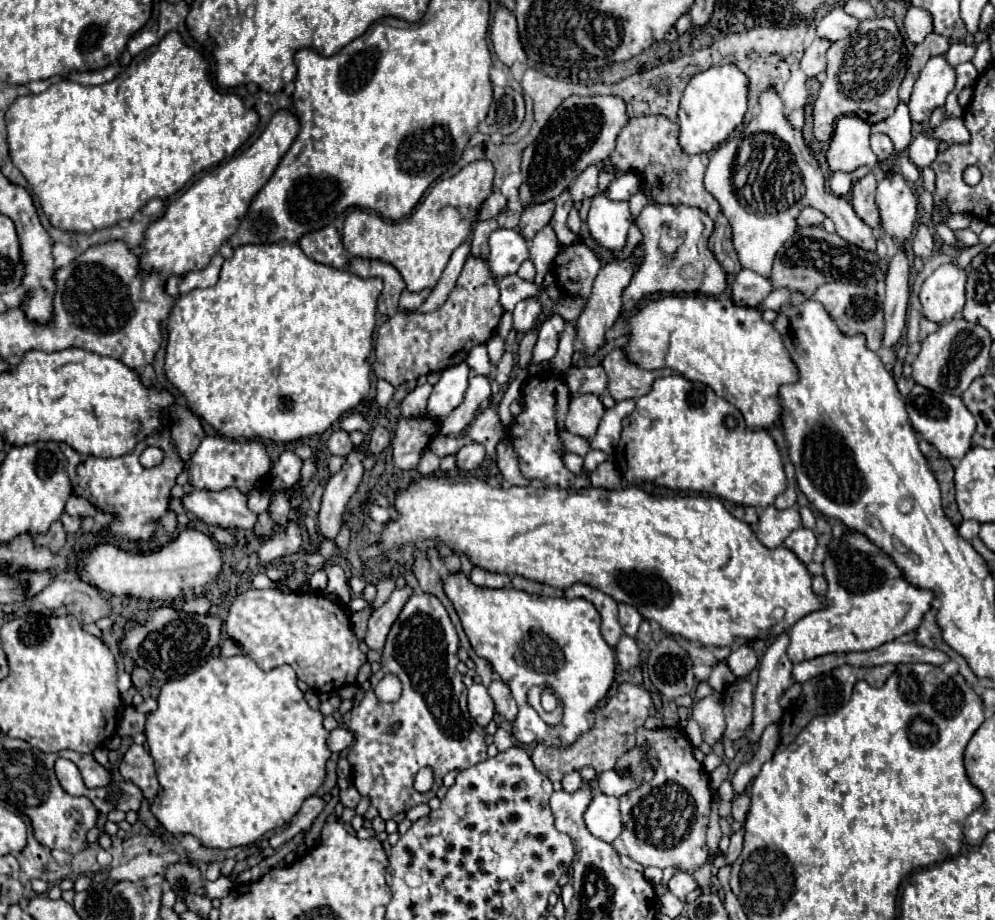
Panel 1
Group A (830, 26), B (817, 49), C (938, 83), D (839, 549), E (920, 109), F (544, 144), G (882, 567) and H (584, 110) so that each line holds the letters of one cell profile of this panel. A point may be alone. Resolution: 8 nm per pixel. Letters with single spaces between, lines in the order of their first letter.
A
B
C E
D G
F H

